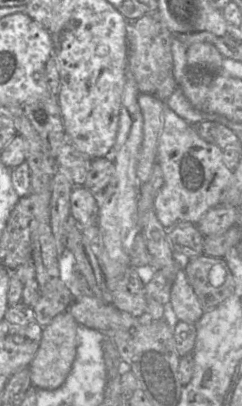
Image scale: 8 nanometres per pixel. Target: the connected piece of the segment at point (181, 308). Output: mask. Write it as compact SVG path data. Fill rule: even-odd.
M180 269L170 292L170 303L179 321L196 324L204 311L184 270Z

